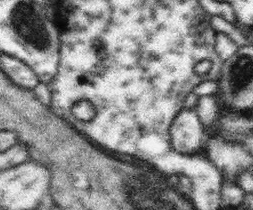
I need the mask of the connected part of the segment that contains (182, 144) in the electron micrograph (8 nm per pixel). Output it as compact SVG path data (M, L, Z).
M184 108L174 117L170 125L171 144L182 154L198 153L205 143L205 131L199 115L192 109Z

